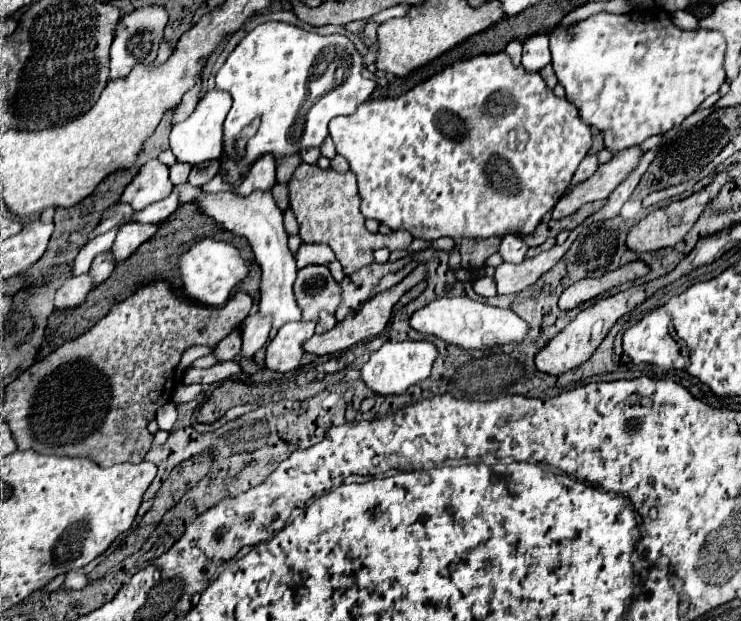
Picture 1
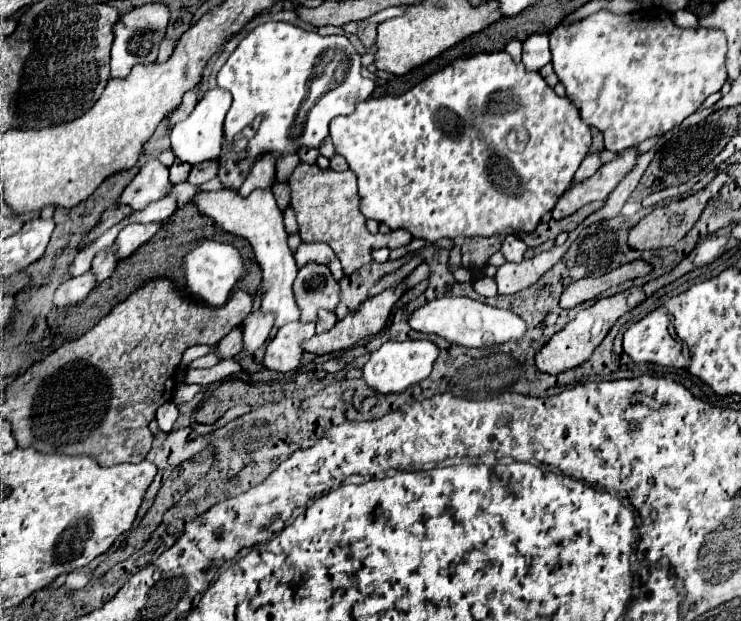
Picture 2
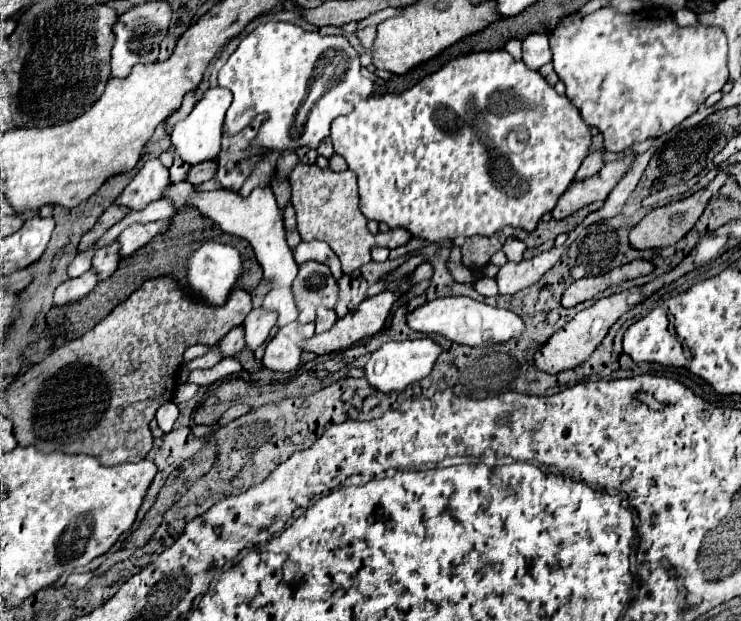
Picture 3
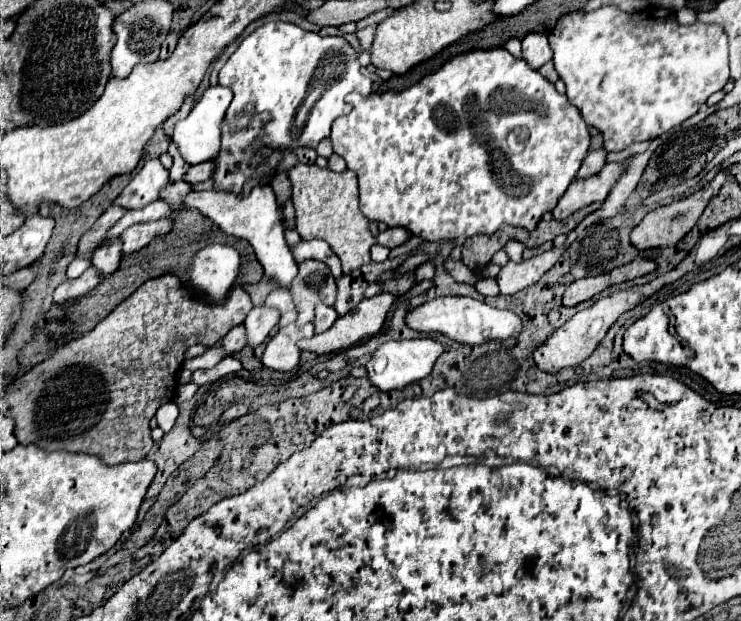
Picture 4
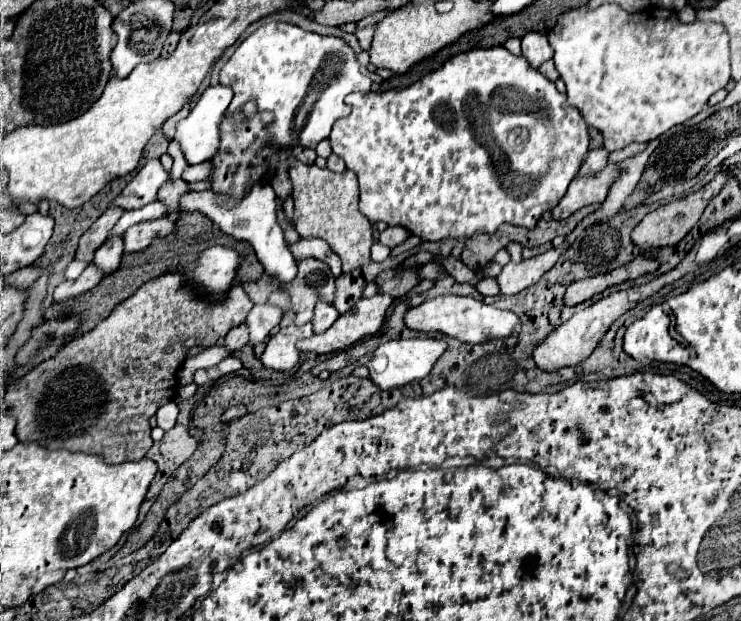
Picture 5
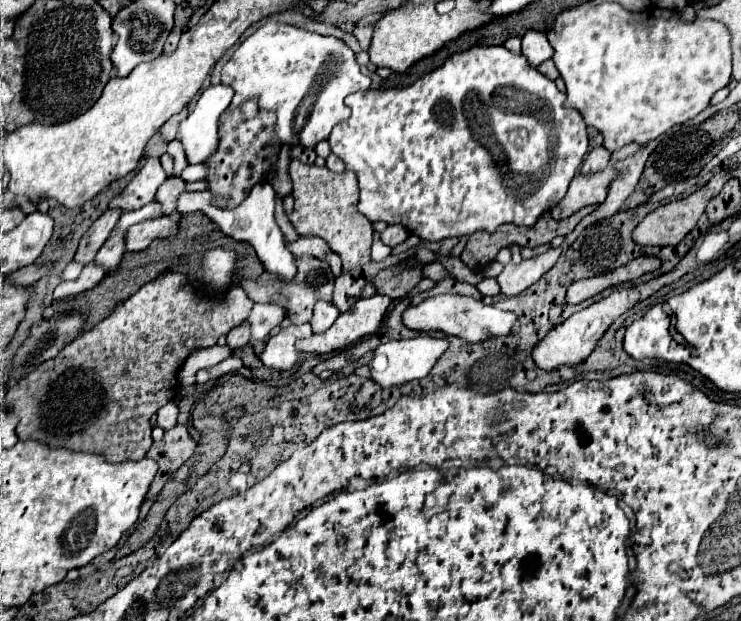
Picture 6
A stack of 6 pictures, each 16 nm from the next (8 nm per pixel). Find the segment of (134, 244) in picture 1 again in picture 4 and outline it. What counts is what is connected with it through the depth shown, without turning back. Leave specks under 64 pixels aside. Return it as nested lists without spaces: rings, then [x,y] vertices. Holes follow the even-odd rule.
[[[172,218],[166,220],[156,220],[156,222],[146,222],[146,224],[134,224],[130,228],[126,228],[120,234],[120,242],[122,242],[122,256],[128,256],[140,248],[144,248],[154,236],[158,234],[166,234],[172,228]]]

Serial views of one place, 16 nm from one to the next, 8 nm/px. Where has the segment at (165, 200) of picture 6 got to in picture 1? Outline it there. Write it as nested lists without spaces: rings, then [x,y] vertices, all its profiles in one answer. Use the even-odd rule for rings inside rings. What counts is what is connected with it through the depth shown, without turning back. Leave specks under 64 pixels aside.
[[[182,184],[182,186],[178,186],[180,188],[180,204],[184,204],[184,202],[194,202],[194,200],[198,200],[204,192],[202,192],[202,188],[196,188],[196,186],[192,186],[192,184]]]

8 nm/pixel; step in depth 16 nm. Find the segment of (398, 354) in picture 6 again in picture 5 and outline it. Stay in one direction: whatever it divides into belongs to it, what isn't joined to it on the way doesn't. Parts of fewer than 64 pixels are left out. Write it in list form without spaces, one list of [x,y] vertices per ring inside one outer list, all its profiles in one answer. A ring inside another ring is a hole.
[[[414,338],[414,340],[390,340],[382,344],[372,360],[366,364],[370,372],[370,380],[380,390],[392,390],[392,388],[404,388],[406,384],[414,380],[422,380],[430,374],[434,362],[440,358],[440,354],[446,350],[446,342],[434,340],[434,338]]]

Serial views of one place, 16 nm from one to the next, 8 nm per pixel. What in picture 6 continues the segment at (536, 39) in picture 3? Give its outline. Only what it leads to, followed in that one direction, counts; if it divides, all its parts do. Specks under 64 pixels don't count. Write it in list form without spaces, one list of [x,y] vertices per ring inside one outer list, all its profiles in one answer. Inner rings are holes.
[[[526,32],[522,38],[522,54],[526,60],[538,68],[542,62],[552,58],[552,46],[548,44],[548,38],[544,32]]]

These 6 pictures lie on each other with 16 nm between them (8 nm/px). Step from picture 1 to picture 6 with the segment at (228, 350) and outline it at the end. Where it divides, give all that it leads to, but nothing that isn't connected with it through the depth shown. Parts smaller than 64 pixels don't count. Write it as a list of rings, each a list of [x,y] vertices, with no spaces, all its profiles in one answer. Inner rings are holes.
[[[242,322],[240,326],[232,328],[232,332],[228,332],[228,336],[226,336],[226,346],[234,352],[234,350],[240,350],[244,344],[248,344],[248,340],[250,340],[248,324]]]

